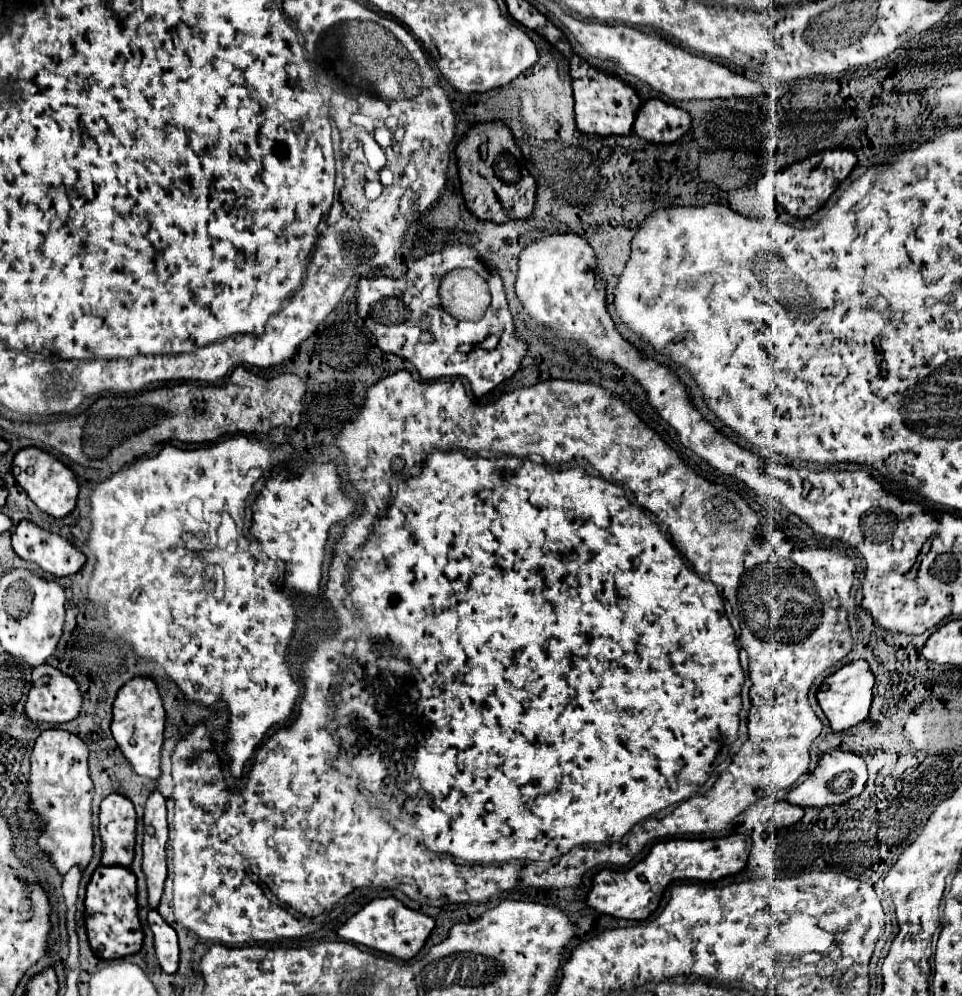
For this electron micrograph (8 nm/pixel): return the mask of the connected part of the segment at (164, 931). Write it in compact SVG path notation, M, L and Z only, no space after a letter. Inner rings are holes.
M157 910L149 912L149 926L155 934L155 952L159 958L161 968L167 974L173 974L179 966L179 946L177 946L177 934L175 930L159 916Z

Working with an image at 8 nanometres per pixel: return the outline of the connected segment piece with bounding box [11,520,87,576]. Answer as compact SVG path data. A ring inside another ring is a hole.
M29 520L17 524L13 536L13 550L29 562L39 564L53 576L69 576L79 572L85 564L85 554L59 534L47 532Z

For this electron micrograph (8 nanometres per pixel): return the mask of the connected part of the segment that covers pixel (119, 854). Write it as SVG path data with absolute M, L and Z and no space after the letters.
M111 794L101 802L99 832L103 840L103 864L129 868L135 856L135 808L121 794Z

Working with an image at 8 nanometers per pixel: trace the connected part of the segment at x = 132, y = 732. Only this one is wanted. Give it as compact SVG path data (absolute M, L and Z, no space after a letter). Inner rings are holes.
M133 678L125 682L113 704L113 722L111 732L117 740L121 752L131 762L133 770L145 778L159 778L161 774L161 744L163 744L163 726L165 726L165 710L161 704L161 696L157 692L157 684L151 678Z

